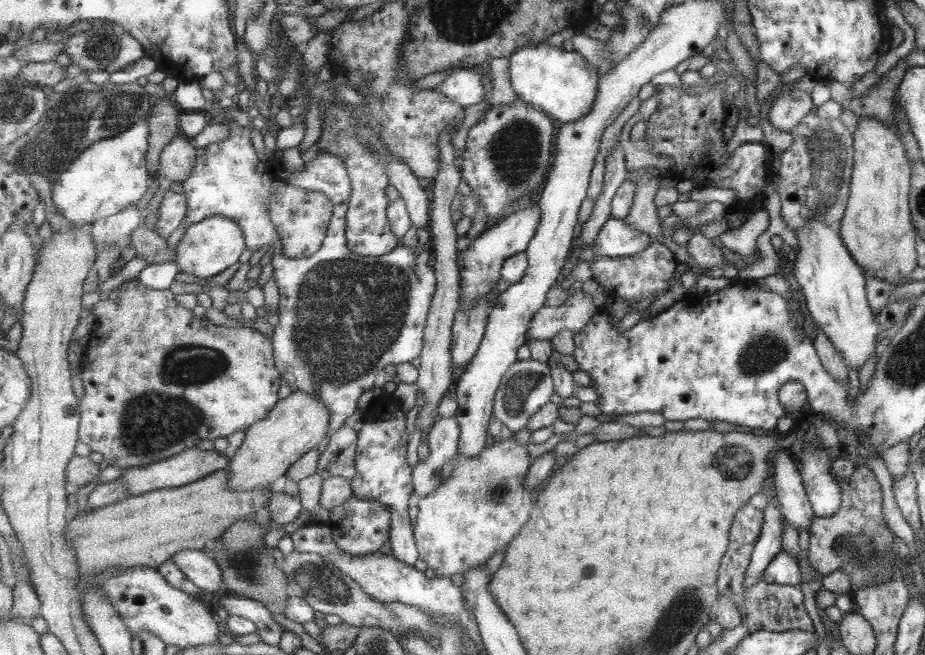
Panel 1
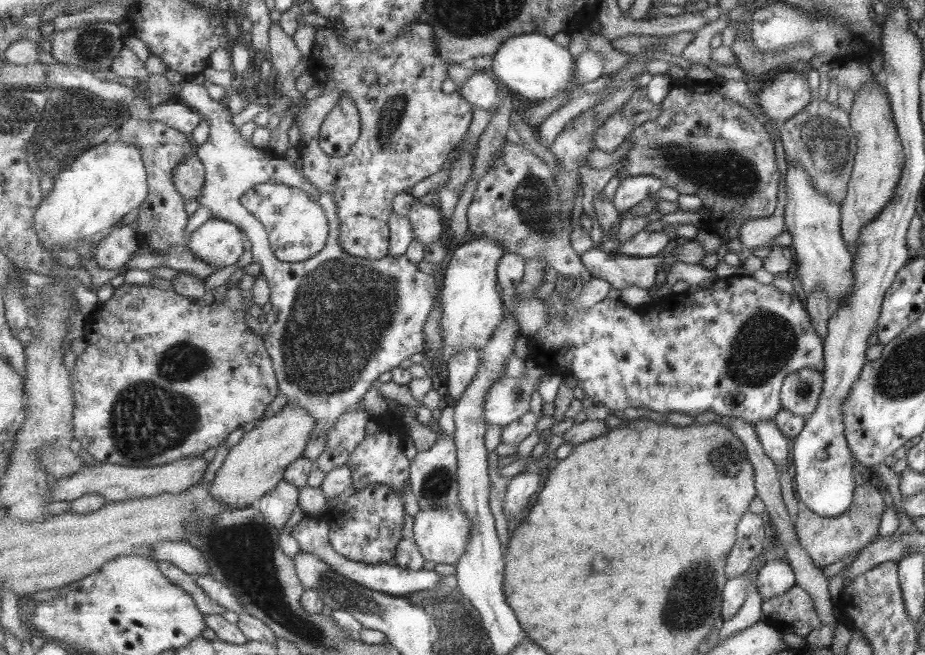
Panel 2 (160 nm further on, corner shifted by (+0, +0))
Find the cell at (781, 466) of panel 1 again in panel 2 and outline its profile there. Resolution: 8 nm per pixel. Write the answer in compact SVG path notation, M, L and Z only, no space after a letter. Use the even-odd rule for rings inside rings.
M774 421L757 422L752 427L761 443L764 455L773 461L777 472L781 472L784 466L788 466L786 462L787 454L789 454L787 438L782 435Z

